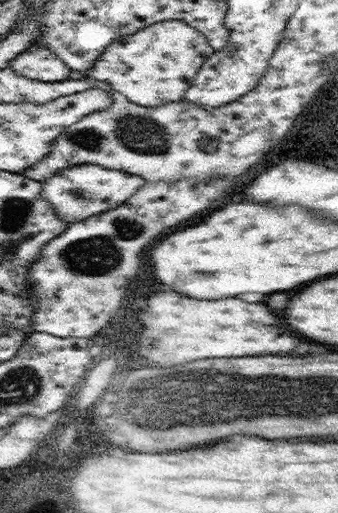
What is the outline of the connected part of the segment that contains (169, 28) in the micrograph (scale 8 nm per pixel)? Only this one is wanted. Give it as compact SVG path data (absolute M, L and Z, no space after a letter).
M180 20L150 24L130 36L120 36L92 64L88 76L108 84L130 102L146 108L156 108L180 102L194 82L200 66L214 54L206 36Z

